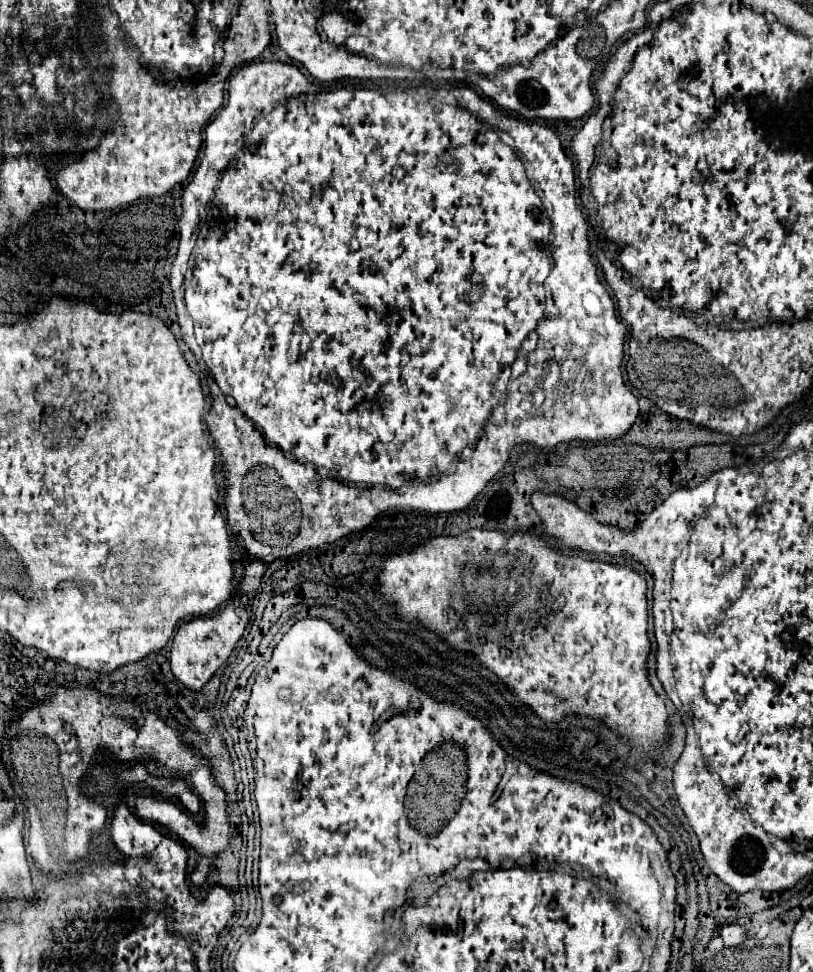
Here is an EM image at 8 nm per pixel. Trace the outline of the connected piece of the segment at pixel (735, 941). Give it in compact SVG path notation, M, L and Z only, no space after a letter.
M725 925L721 929L721 937L727 947L739 947L745 941L745 929L739 925Z

